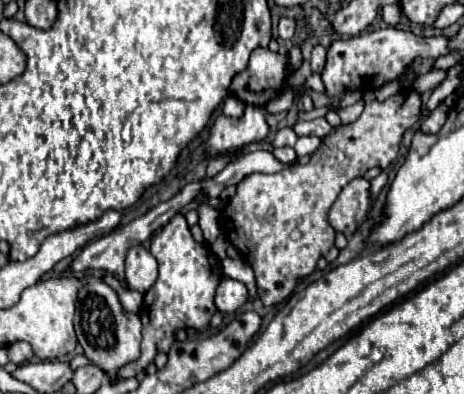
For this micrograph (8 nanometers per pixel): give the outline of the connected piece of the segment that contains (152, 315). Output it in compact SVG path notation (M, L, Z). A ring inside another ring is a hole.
M176 213L160 233L154 233L150 243L150 253L158 261L158 281L144 293L144 303L140 309L142 319L142 353L138 361L122 367L118 377L136 377L146 365L154 361L158 353L168 353L172 337L182 327L202 329L210 323L210 317L218 311L214 305L216 287L222 277L222 265L216 255L208 251L208 245L198 243L186 223L182 213Z

